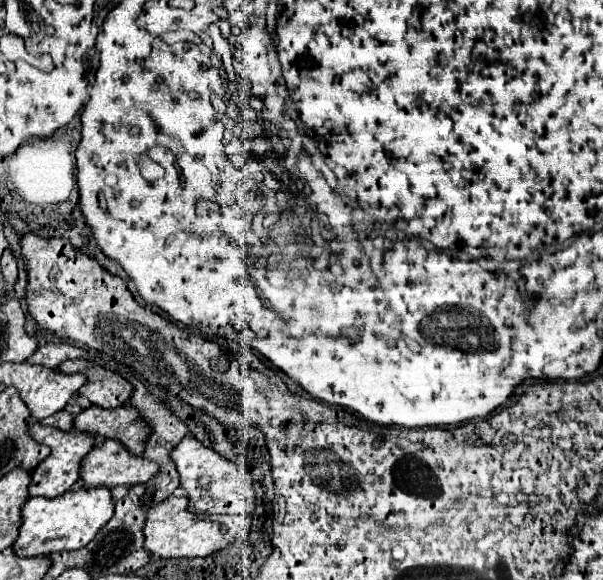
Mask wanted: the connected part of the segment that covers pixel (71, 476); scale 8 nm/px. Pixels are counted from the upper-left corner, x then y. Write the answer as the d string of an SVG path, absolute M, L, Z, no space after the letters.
M34 421L30 425L30 435L38 441L38 443L46 443L50 445L52 453L32 471L32 483L30 483L30 497L58 497L62 493L66 493L68 489L72 489L72 485L80 479L80 463L82 457L86 457L86 453L94 447L94 435L92 433L82 433L82 431L62 431L44 423Z

